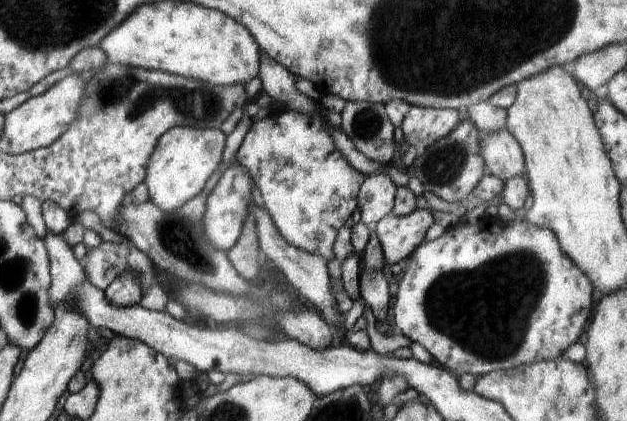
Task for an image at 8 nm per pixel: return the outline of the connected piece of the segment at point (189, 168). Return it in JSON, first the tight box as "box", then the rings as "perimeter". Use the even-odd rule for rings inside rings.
{"box":[143,126,227,213],"perimeter":[[[176,126],[170,131],[166,131],[158,139],[158,145],[154,147],[154,151],[150,155],[150,163],[146,167],[146,179],[143,182],[148,189],[150,201],[160,211],[170,213],[200,194],[210,175],[221,163],[226,138],[227,136],[220,128],[200,129]]]}

